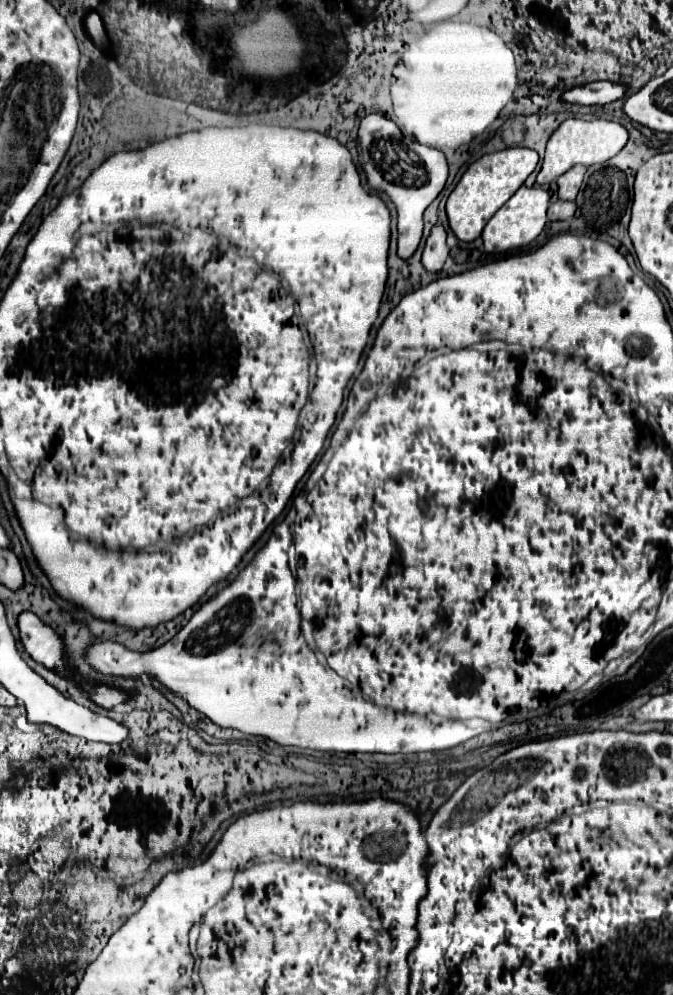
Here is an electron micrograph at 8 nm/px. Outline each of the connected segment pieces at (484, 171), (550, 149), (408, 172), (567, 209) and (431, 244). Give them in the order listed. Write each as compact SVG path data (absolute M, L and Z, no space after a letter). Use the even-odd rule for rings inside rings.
M507 148L501 152L487 154L477 162L473 162L461 176L459 184L449 194L445 204L449 228L453 230L453 234L463 242L479 238L487 220L519 190L519 186L523 186L523 182L535 170L535 166L537 166L537 152L531 148Z
M569 118L565 120L549 138L547 142L547 152L543 158L541 172L537 174L537 184L549 184L555 182L561 174L565 174L571 166L583 164L603 164L615 154L621 152L621 148L627 144L627 130L619 122L611 120L579 120L579 118Z
M367 114L357 130L359 162L367 182L375 190L383 190L397 208L397 256L409 258L423 234L423 212L439 196L447 182L447 160L443 152L417 144L401 134L397 124L381 114Z
M557 200L549 206L549 220L567 220L575 214L575 202L565 202L565 200Z
M435 226L431 236L425 242L421 262L427 268L427 272L431 272L431 274L439 274L449 256L449 246L445 240L447 240L447 232L443 230L443 226Z

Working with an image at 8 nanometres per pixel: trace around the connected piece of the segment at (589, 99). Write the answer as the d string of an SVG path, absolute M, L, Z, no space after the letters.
M591 82L563 94L563 100L569 104L583 104L583 106L605 106L609 102L621 100L627 94L625 84L617 82Z

